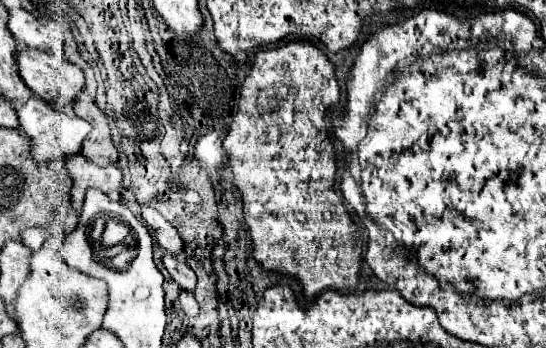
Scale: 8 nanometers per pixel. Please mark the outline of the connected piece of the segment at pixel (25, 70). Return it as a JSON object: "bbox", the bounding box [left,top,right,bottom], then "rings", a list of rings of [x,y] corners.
{"bbox":[16,46,84,110],"rings":[[[22,46],[16,50],[16,64],[18,64],[18,72],[22,76],[22,80],[26,82],[26,86],[38,94],[42,100],[46,102],[56,102],[56,106],[60,110],[70,110],[72,100],[76,98],[76,94],[82,90],[84,86],[84,74],[78,66],[70,64],[68,60],[56,58],[44,50],[34,50],[28,46]]]}

